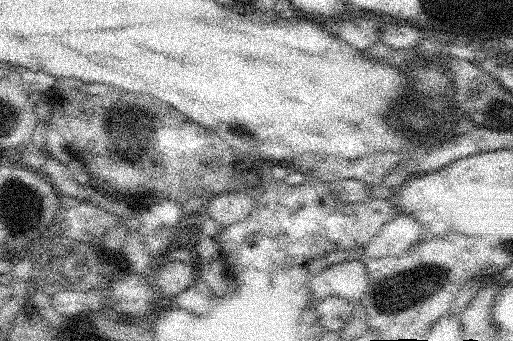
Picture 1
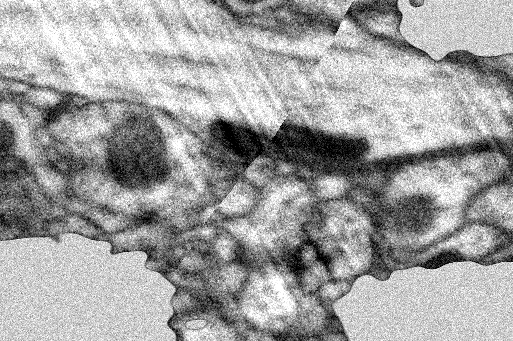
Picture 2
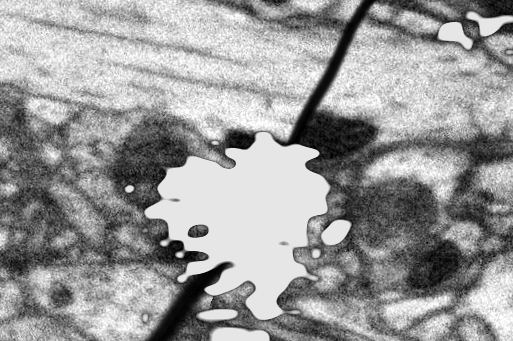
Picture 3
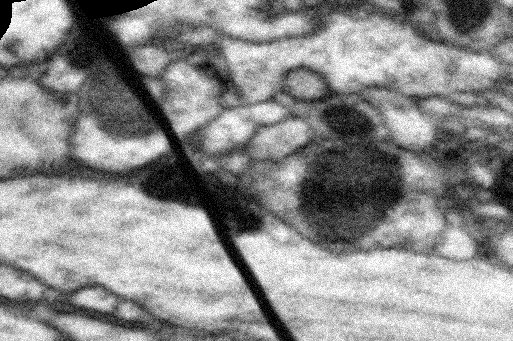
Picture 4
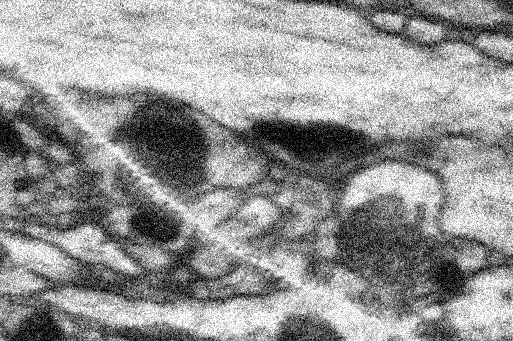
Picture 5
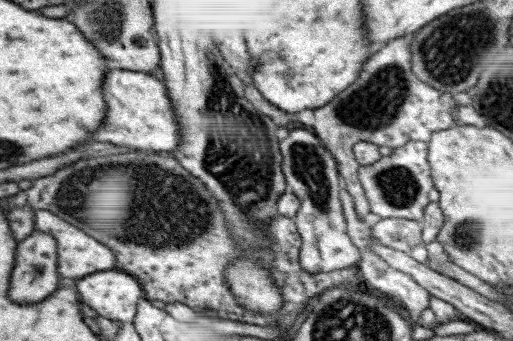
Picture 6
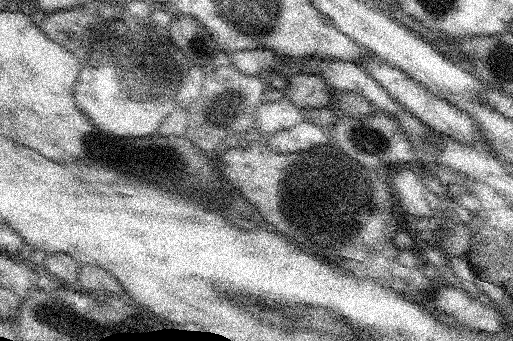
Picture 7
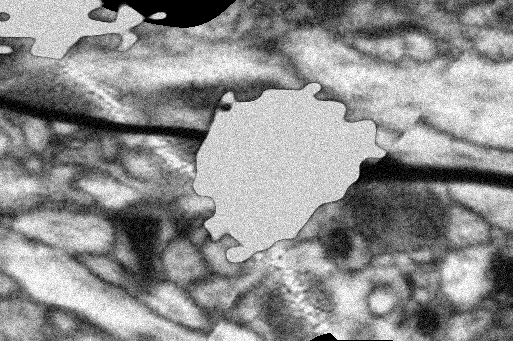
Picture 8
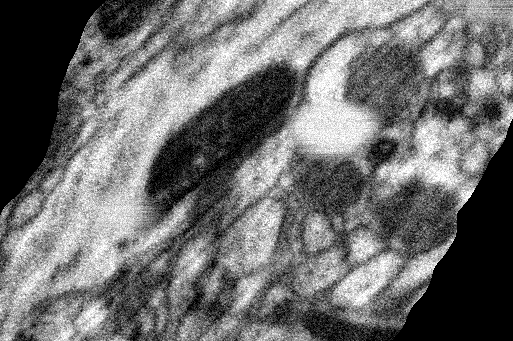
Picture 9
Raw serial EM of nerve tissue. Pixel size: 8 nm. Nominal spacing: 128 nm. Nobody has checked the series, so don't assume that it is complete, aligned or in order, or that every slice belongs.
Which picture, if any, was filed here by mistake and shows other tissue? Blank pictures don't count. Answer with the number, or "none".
6

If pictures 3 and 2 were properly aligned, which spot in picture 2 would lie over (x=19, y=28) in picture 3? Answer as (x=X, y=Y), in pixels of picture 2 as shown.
(x=11, y=22)

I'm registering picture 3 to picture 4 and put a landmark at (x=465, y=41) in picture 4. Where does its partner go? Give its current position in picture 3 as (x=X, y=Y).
(x=47, y=321)

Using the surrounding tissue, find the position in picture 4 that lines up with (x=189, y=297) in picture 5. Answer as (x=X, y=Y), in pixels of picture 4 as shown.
(x=319, y=52)

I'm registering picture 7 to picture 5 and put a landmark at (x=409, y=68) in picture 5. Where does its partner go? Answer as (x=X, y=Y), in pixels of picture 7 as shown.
(x=90, y=232)

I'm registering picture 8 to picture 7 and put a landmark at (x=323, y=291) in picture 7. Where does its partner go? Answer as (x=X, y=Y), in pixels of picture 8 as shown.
(x=162, y=91)

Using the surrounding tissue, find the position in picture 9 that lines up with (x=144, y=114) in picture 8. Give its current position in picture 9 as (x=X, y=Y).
(x=147, y=228)

